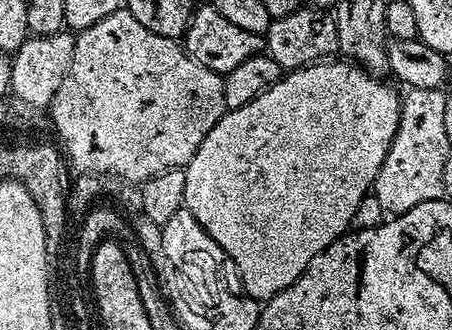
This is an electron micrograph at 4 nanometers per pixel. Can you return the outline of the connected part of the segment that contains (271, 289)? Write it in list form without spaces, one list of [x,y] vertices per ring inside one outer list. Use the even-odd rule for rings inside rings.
[[[327,60],[319,62],[317,66],[306,66],[302,70],[289,71],[270,90],[265,90],[256,100],[244,104],[244,108],[227,110],[222,119],[217,122],[204,136],[198,151],[192,160],[184,167],[184,210],[195,218],[203,235],[211,243],[215,242],[228,257],[234,261],[238,274],[242,277],[245,297],[253,298],[259,304],[265,304],[275,298],[284,288],[291,286],[296,279],[308,268],[312,256],[324,252],[328,244],[332,244],[351,229],[350,221],[358,214],[366,194],[371,193],[376,176],[388,156],[390,145],[398,132],[398,125],[402,116],[402,98],[388,83],[382,82],[381,77],[375,76],[368,70],[349,61]]]

